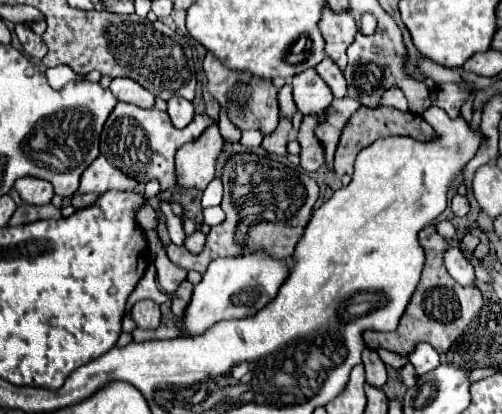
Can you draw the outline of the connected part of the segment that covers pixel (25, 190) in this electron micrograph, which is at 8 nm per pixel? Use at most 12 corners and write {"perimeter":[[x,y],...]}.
{"perimeter":[[22,177],[16,191],[24,203],[46,205],[54,189],[44,179]]}

